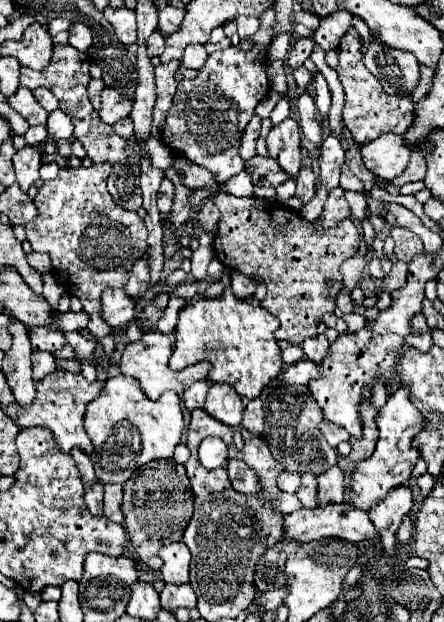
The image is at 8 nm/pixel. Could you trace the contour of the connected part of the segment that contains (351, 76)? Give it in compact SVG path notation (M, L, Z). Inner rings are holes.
M351 27L349 33L341 39L339 45L339 81L345 89L345 107L343 107L343 117L345 123L355 139L355 143L365 145L373 139L377 139L383 133L397 133L403 135L411 123L413 123L413 101L411 97L389 97L377 79L371 79L371 73L367 71L363 63L364 54L361 53L361 43L357 31Z

